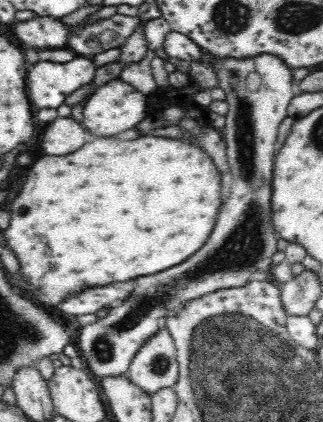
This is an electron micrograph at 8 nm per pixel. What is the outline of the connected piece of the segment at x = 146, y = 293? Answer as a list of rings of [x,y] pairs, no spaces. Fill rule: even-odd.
[[[261,56],[250,60],[213,60],[215,69],[219,71],[221,89],[226,92],[226,103],[229,110],[225,115],[224,141],[228,149],[228,195],[224,201],[224,207],[220,209],[218,223],[208,239],[208,243],[196,251],[190,259],[184,263],[160,271],[154,275],[137,277],[132,280],[132,291],[123,299],[122,305],[116,309],[108,309],[107,314],[95,323],[80,329],[79,353],[91,372],[98,376],[127,374],[128,367],[138,353],[140,347],[144,347],[152,337],[160,333],[164,327],[162,323],[166,317],[176,317],[194,299],[206,297],[216,291],[224,289],[240,289],[252,283],[254,275],[272,275],[274,255],[278,253],[278,239],[280,234],[274,228],[272,220],[272,181],[274,181],[274,161],[276,151],[276,139],[278,139],[278,127],[287,117],[287,109],[291,100],[296,95],[293,83],[292,70],[288,70],[284,63],[272,56]]]

